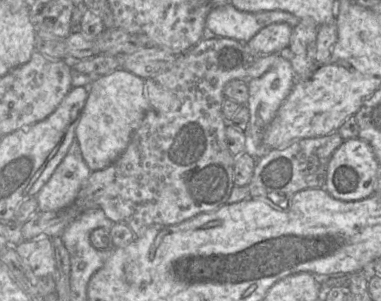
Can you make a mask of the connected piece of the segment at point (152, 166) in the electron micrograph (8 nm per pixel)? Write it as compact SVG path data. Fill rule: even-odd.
M206 35L199 43L193 46L187 52L179 55L175 63L167 70L162 73L145 79L145 89L148 101L148 110L146 115L141 122L139 128L134 133L129 145L125 151L108 167L91 172L89 178L84 185L84 187L79 192L75 201L68 207L63 208L58 211L37 211L33 216L31 216L26 222L22 224L22 237L24 241L35 240L41 237L60 237L66 228L74 222L83 213L92 210L100 209L104 214L112 220L114 223L123 223L131 228L136 237L142 236L145 231L155 225L176 225L185 220L193 218L202 213L208 213L217 210L226 204L232 189L234 188L234 165L235 157L231 154L228 148L226 140L226 127L228 125L227 121L224 119L222 114L222 104L225 100L224 88L225 86L233 81L240 80L244 82L249 82L252 79L262 76L267 72L271 66L275 63L279 56L279 53L272 54L259 54L251 51L246 44L240 43L237 40L223 37L215 37L213 35Z

